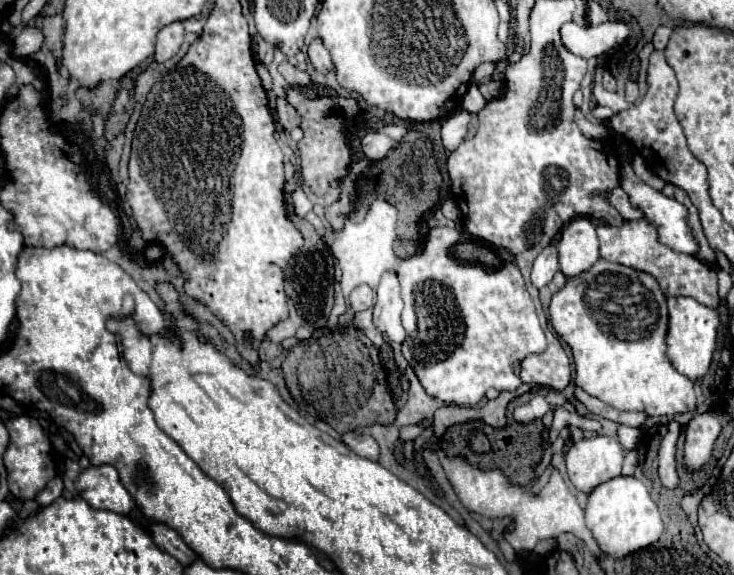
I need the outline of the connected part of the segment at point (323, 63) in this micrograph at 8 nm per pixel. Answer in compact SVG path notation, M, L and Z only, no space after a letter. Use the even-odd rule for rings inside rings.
M315 38L311 44L309 44L309 62L313 64L313 68L321 74L327 74L331 68L333 68L333 62L331 62L331 54L329 50L325 48L323 40L321 38Z

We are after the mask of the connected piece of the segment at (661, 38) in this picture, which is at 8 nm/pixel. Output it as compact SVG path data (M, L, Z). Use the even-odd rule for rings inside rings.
M659 26L655 30L655 50L665 50L667 48L669 34L671 34L671 28L667 28L667 26Z

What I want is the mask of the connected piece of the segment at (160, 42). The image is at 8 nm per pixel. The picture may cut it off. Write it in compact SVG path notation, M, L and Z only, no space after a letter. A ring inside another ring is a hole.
M173 22L169 26L165 26L159 34L157 34L157 46L155 46L155 62L165 62L171 56L177 54L177 50L181 48L185 38L185 28L183 22Z

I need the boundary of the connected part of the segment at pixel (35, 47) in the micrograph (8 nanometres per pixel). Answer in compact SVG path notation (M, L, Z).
M23 26L21 32L15 34L15 48L17 56L33 56L43 46L43 32L37 26Z

